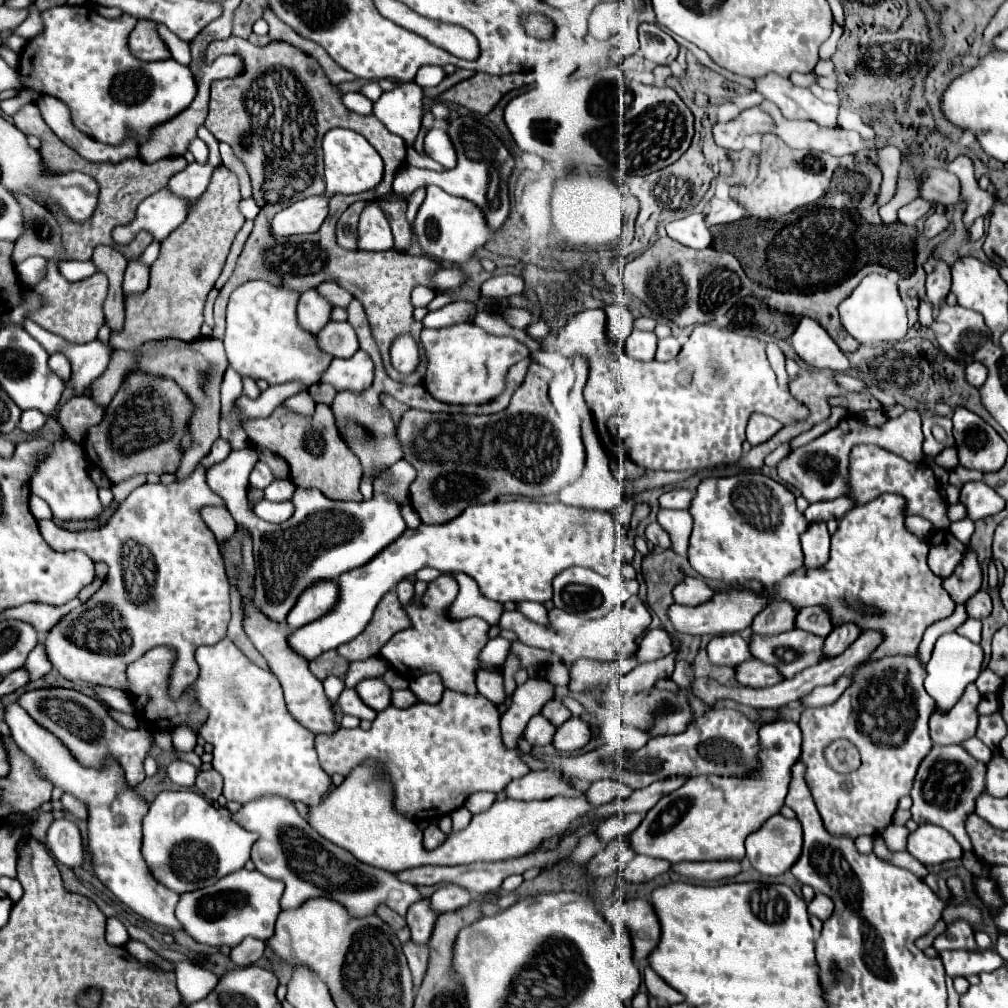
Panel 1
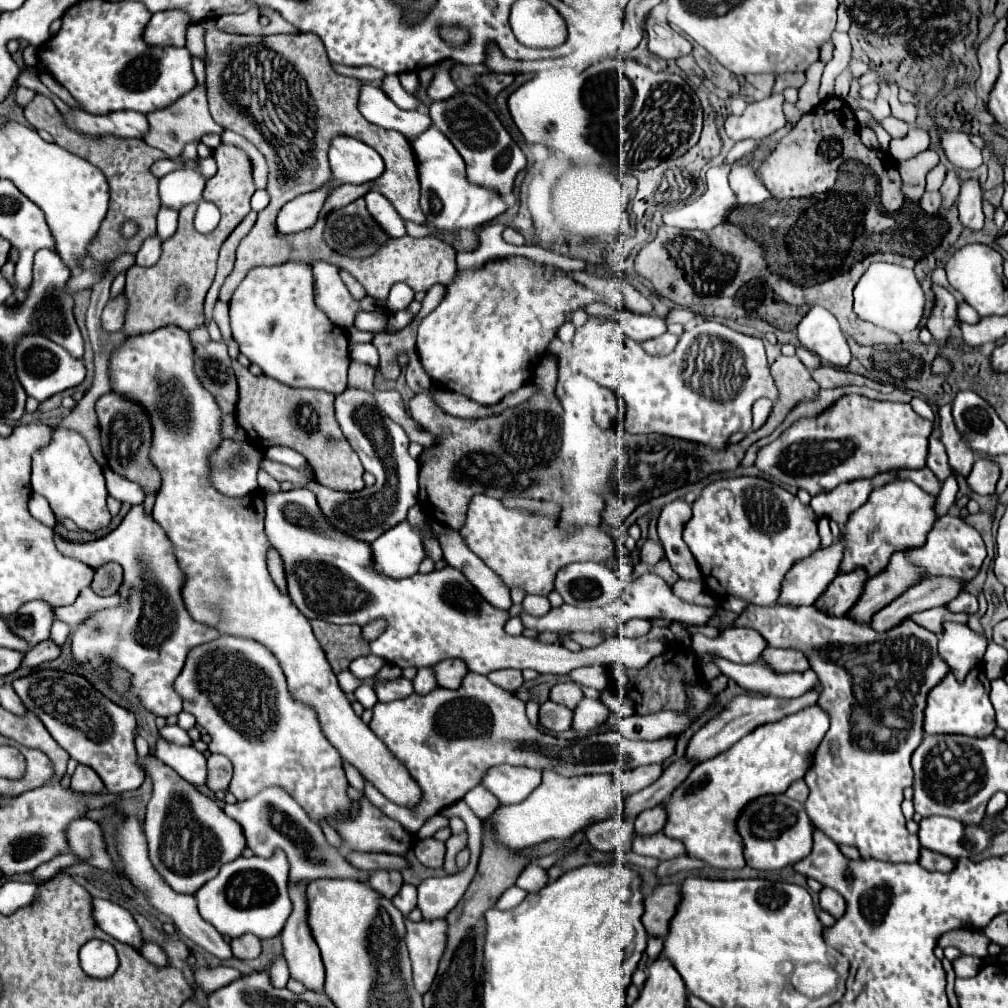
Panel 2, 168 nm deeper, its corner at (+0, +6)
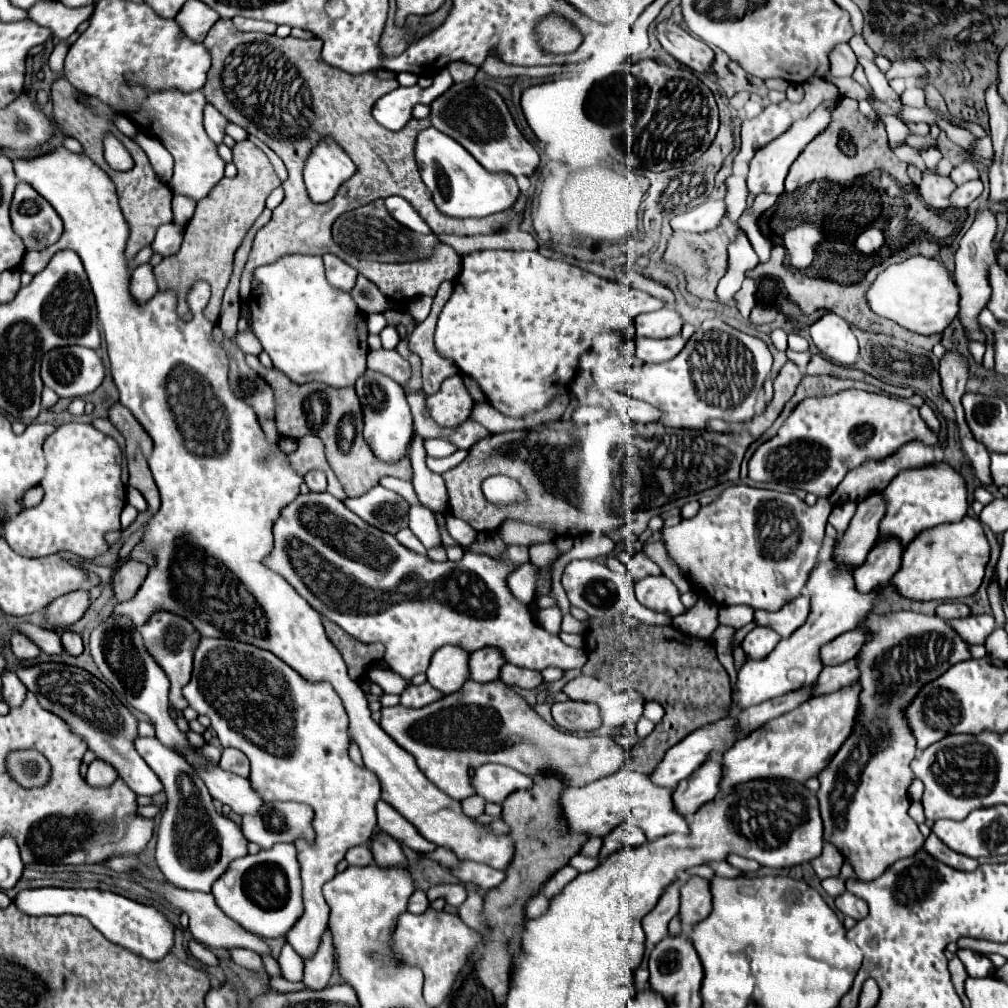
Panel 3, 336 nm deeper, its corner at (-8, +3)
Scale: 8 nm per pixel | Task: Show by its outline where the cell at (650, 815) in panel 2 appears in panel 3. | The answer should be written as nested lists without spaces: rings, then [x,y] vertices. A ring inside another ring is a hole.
[[[710,759],[702,763],[690,777],[682,779],[672,793],[674,809],[678,815],[694,815],[704,803],[716,797],[718,793],[718,779],[722,777],[722,765],[718,759]]]

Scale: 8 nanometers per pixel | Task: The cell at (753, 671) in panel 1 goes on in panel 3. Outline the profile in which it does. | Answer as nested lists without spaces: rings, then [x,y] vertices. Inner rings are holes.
[[[862,629],[846,631],[844,635],[836,637],[834,641],[820,647],[820,661],[822,665],[840,665],[846,663],[846,659],[854,659],[864,643]]]

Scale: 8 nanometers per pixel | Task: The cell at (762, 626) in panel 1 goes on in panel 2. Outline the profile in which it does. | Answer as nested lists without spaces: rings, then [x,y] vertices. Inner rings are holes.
[[[838,538],[828,548],[820,548],[806,556],[806,560],[798,560],[798,564],[790,568],[782,582],[782,594],[778,602],[794,606],[814,604],[828,584],[838,576],[842,556],[844,542]]]

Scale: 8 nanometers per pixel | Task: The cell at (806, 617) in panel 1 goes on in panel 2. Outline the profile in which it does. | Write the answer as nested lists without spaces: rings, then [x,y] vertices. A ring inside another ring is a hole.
[[[858,568],[858,572],[844,572],[834,578],[834,582],[826,588],[826,592],[816,600],[816,606],[820,610],[826,610],[834,616],[844,616],[854,602],[858,602],[858,596],[862,594],[862,588],[870,576]]]

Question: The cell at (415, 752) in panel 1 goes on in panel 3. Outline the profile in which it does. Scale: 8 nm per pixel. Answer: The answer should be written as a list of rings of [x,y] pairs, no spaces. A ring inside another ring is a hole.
[[[466,681],[464,687],[452,695],[446,695],[426,707],[420,709],[406,709],[402,705],[382,709],[380,727],[402,747],[406,749],[422,769],[422,773],[448,797],[456,801],[464,801],[466,797],[474,795],[474,787],[468,781],[468,771],[478,769],[484,763],[502,763],[508,765],[524,775],[558,775],[558,779],[566,787],[584,787],[600,777],[618,773],[628,765],[628,751],[614,739],[614,737],[574,737],[562,733],[548,725],[532,705],[528,705],[516,691],[512,691],[502,681],[488,681],[488,683],[474,683]]]

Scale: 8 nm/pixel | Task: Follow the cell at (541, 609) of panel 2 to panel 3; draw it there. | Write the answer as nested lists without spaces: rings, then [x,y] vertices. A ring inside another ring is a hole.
[[[548,607],[548,609],[540,609],[538,611],[538,621],[540,625],[548,631],[548,633],[558,633],[560,631],[560,623],[562,623],[562,611],[560,607]]]

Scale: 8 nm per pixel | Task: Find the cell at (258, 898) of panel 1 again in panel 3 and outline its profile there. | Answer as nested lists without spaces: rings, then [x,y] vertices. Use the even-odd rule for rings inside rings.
[[[278,843],[268,851],[234,859],[226,873],[212,885],[212,895],[224,915],[246,931],[264,939],[284,937],[304,911],[294,845]]]

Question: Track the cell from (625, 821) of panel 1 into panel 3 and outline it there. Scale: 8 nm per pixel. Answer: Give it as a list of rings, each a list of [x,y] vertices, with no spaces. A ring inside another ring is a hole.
[[[624,821],[604,837],[604,845],[600,849],[600,859],[610,857],[610,853],[620,851],[622,847],[640,847],[642,843],[646,843],[644,833],[630,821]]]

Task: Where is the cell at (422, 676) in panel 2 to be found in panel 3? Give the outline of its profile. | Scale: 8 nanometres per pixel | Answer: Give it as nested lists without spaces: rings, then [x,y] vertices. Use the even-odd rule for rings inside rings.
[[[458,647],[438,649],[426,671],[428,683],[444,695],[458,691],[466,681],[466,659],[468,653]]]

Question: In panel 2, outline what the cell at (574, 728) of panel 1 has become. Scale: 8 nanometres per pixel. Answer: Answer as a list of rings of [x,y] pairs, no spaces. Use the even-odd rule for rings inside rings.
[[[584,698],[574,710],[572,728],[578,732],[590,732],[598,728],[602,722],[606,722],[608,716],[610,710],[606,708],[606,704],[602,704],[600,698]]]

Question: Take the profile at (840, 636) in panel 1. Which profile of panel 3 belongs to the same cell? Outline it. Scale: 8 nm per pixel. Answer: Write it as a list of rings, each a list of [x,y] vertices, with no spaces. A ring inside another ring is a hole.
[[[964,517],[958,523],[922,531],[902,553],[902,565],[892,577],[892,587],[904,599],[932,601],[932,599],[960,599],[978,591],[990,561],[990,545],[982,523],[974,517]]]

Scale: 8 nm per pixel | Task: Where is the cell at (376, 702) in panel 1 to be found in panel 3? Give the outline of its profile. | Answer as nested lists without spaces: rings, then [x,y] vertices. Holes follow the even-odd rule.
[[[422,683],[422,685],[408,685],[404,689],[404,693],[400,695],[400,703],[404,707],[424,707],[432,701],[438,701],[440,697],[444,697],[440,691],[434,691],[434,687],[430,687],[430,683]]]

